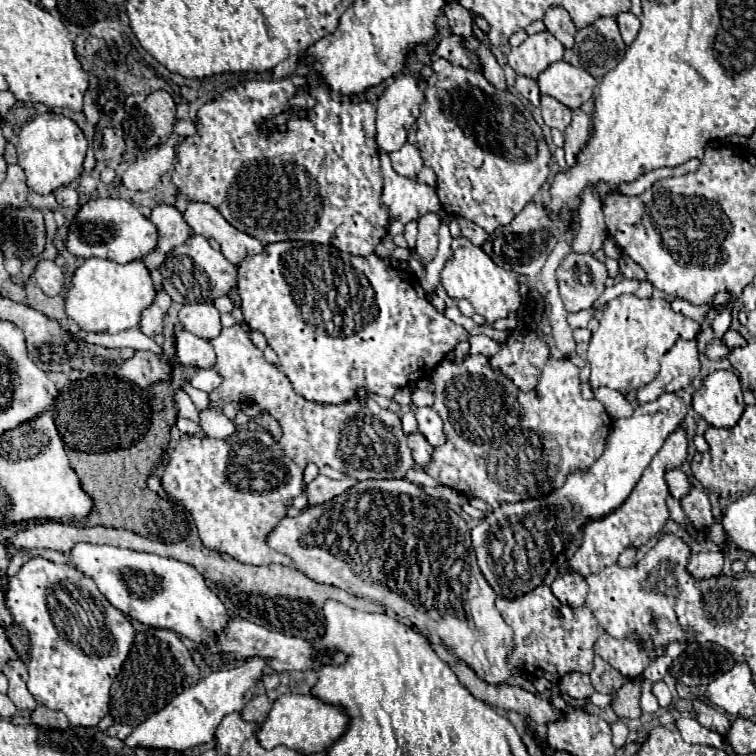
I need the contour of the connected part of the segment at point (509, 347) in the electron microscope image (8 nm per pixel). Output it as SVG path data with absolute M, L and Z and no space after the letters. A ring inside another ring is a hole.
M524 327L502 343L502 351L490 357L490 365L508 375L522 391L530 391L536 387L548 357L546 339L542 339L534 327Z

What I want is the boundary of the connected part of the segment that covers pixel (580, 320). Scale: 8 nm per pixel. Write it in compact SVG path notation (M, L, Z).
M594 309L580 311L580 313L570 313L568 315L568 323L570 323L572 329L578 329L578 327L586 327L592 317L594 317Z

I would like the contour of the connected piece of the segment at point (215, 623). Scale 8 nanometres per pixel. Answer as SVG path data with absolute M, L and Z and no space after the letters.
M78 543L70 551L70 563L90 575L102 595L128 617L150 627L182 633L194 643L210 641L210 635L222 629L230 617L222 601L206 587L202 575L188 563L122 547L90 543Z

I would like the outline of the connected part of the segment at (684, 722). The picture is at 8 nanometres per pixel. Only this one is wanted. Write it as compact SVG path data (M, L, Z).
M678 717L674 721L674 725L678 727L682 739L688 741L688 743L704 743L704 745L712 745L712 747L720 747L720 749L728 751L728 743L724 743L724 737L714 733L714 731L708 731L708 729L700 727L700 723L696 719Z

